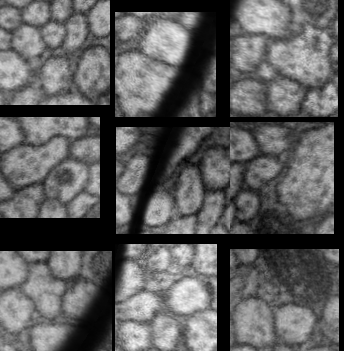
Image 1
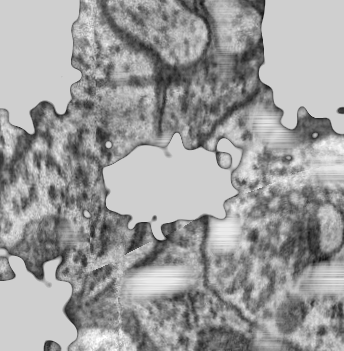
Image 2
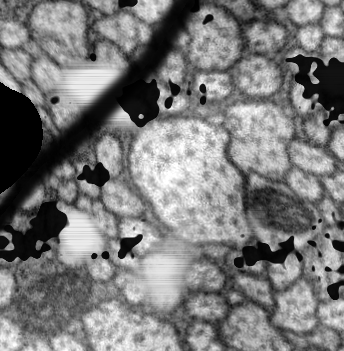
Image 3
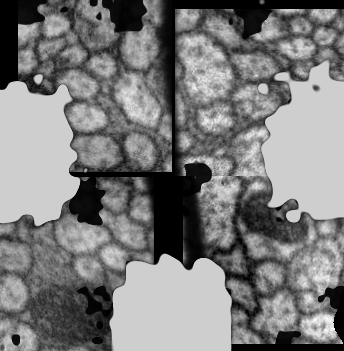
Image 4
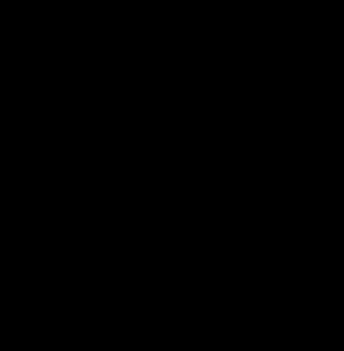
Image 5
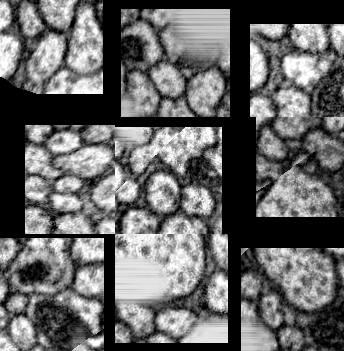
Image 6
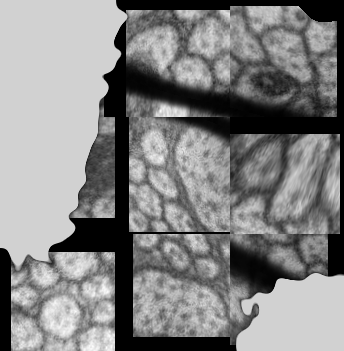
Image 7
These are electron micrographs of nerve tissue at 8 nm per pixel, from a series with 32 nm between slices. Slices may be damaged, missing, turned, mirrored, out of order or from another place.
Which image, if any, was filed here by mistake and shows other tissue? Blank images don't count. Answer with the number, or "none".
2

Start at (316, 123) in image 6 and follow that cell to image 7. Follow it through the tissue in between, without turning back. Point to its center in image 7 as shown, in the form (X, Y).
(246, 229)

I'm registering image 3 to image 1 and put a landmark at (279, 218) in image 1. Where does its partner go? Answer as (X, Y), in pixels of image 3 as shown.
(86, 300)

